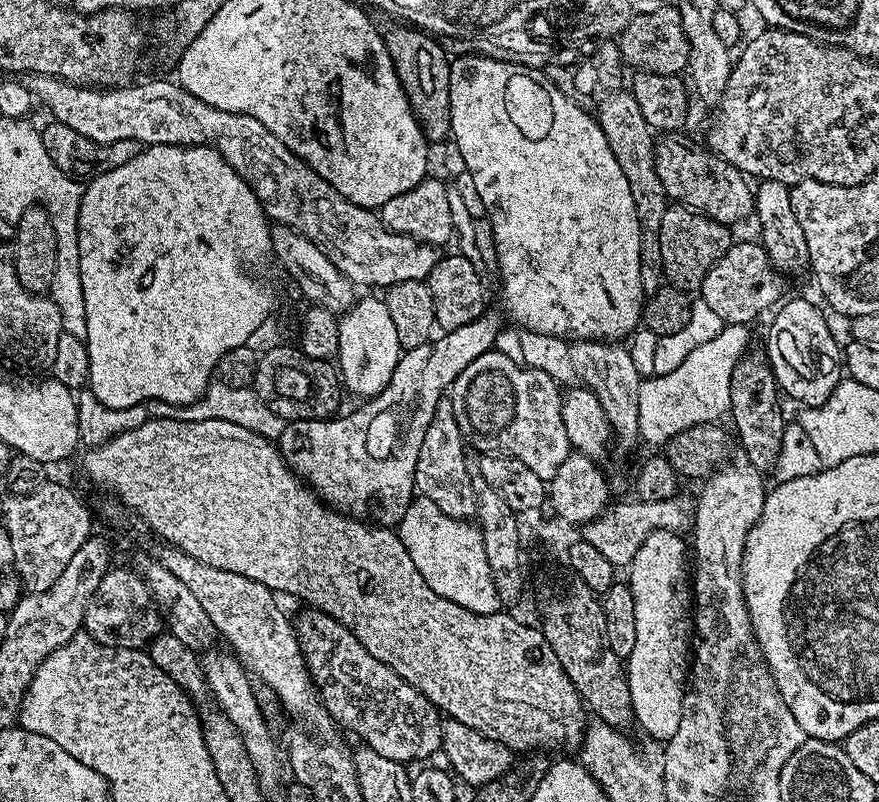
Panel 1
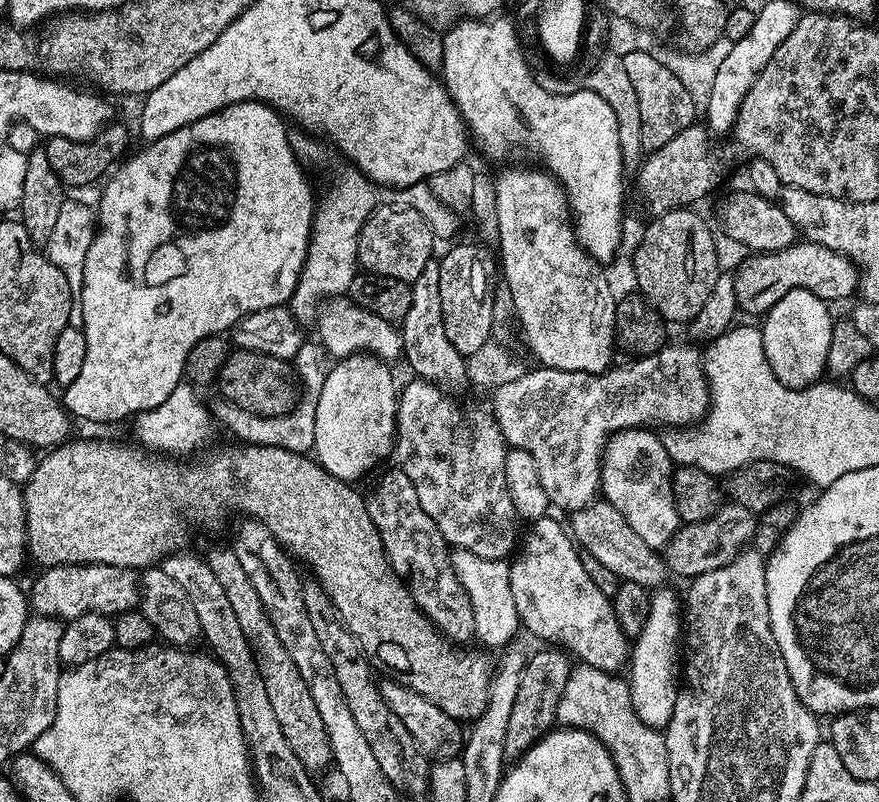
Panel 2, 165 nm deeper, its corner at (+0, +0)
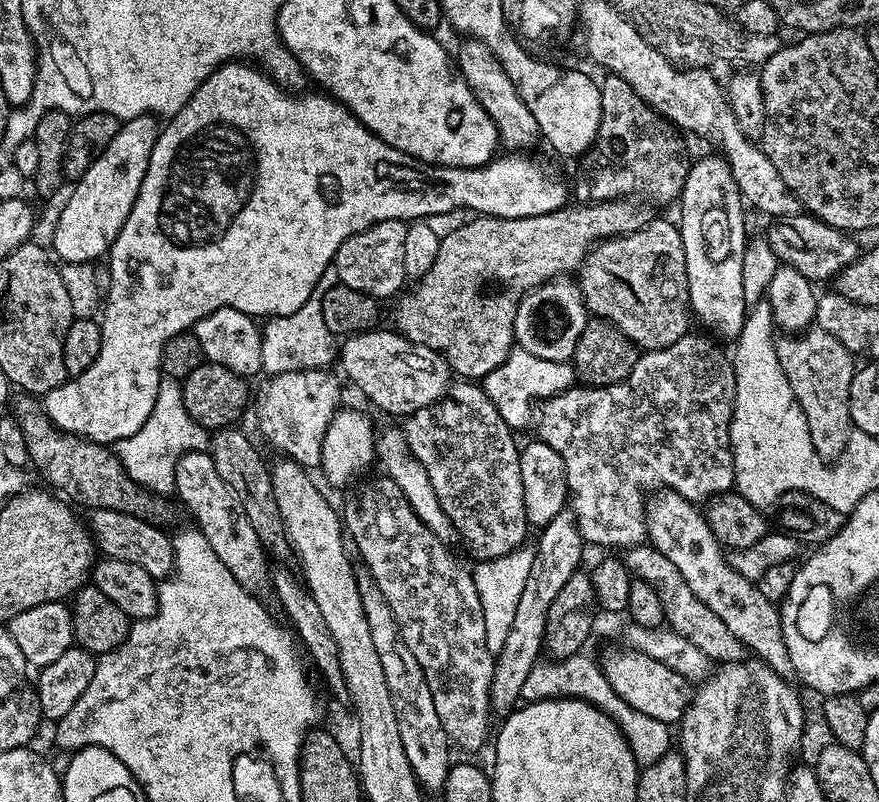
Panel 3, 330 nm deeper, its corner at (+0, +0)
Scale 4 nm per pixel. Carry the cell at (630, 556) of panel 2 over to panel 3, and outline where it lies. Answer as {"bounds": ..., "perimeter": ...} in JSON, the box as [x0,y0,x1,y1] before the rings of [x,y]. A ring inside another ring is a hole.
{"bounds":[626,546,745,665],"perimeter":[[[637,546],[627,549],[626,563],[635,579],[650,582],[650,586],[658,590],[658,598],[662,601],[664,619],[669,629],[692,642],[698,650],[702,650],[702,654],[708,656],[709,661],[720,660],[719,663],[725,665],[738,664],[745,659],[744,644],[734,638],[734,634],[726,630],[726,622],[722,622],[722,618],[718,618],[718,614],[714,614],[714,610],[710,610],[710,606],[706,606],[706,602],[702,602],[698,594],[690,590],[690,586],[686,586],[686,578],[678,574],[674,562],[670,562],[666,554],[651,546]]]}

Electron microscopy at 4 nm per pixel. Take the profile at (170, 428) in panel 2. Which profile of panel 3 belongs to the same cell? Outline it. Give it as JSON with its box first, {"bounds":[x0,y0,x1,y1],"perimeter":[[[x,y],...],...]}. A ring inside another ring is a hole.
{"bounds":[114,377,210,496],"perimeter":[[[163,377],[159,384],[154,410],[142,428],[129,438],[120,439],[114,446],[116,456],[136,484],[155,495],[168,496],[175,491],[177,463],[187,452],[205,451],[210,444],[207,429],[193,421],[181,397],[181,383]]]}

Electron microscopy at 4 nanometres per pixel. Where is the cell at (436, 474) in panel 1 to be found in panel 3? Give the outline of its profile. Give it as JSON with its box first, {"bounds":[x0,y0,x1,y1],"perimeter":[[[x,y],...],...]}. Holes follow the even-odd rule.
{"bounds":[402,380,530,561],"perimeter":[[[465,380],[456,383],[449,387],[448,395],[438,403],[405,417],[402,431],[410,452],[426,470],[439,504],[451,520],[457,537],[467,543],[477,561],[493,560],[521,547],[527,541],[527,530],[530,530],[525,516],[520,448],[513,438],[513,429],[498,414],[496,404],[485,394],[483,387]]]}

